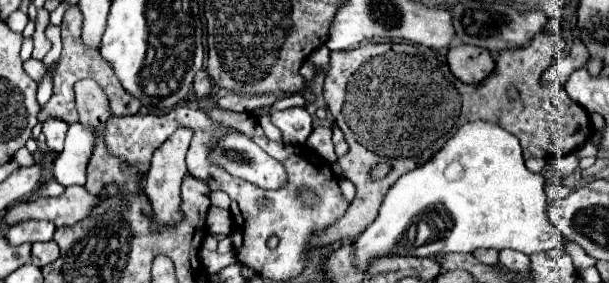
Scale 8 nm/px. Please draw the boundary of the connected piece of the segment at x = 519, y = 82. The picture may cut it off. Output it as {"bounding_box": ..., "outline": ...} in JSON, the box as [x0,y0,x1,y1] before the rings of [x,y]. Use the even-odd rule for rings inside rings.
{"bounding_box":[304,31,592,267],"outline":[[[542,31],[526,45],[526,49],[504,49],[504,53],[500,53],[496,59],[494,71],[478,85],[464,85],[450,73],[444,55],[432,49],[422,49],[418,45],[366,43],[350,51],[330,51],[330,69],[324,81],[324,99],[332,117],[336,119],[336,125],[342,129],[344,139],[350,145],[348,155],[340,157],[332,167],[342,169],[344,175],[356,185],[356,199],[334,225],[312,233],[312,239],[304,249],[304,267],[308,267],[310,259],[318,251],[326,249],[334,241],[342,241],[346,237],[354,239],[360,233],[364,233],[364,229],[378,217],[378,209],[384,201],[384,195],[398,181],[398,177],[426,163],[468,121],[498,123],[502,129],[510,131],[520,139],[526,159],[562,157],[582,147],[592,135],[592,123],[588,113],[580,105],[576,105],[572,99],[568,99],[568,93],[564,93],[562,85],[542,85],[542,75],[548,71],[548,67],[552,67],[552,63],[562,51],[564,51],[562,35],[560,33],[550,35]],[[510,87],[516,87],[518,99],[510,99],[508,95]],[[378,163],[390,165],[390,173],[382,179],[372,179],[370,171]]]}

